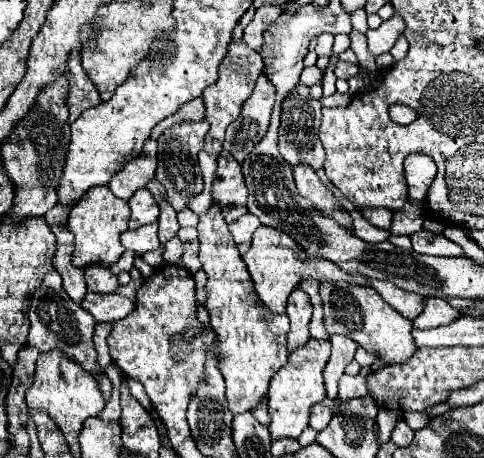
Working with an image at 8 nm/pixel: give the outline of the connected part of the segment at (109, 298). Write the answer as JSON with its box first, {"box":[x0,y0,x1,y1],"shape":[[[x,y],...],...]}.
{"box":[82,292,134,322],"shape":[[[88,292],[82,308],[88,310],[96,318],[96,322],[116,322],[120,318],[126,318],[134,310],[134,302],[120,294]]]}

